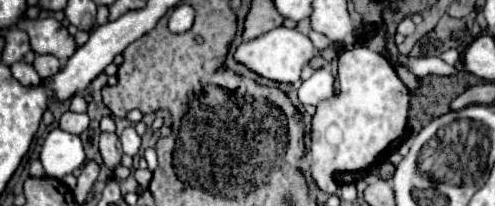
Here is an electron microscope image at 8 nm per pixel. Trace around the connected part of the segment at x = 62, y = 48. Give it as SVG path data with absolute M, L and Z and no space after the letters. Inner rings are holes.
M27 18L21 20L17 26L29 34L31 48L35 50L35 54L53 54L59 60L67 60L77 50L75 38L55 18L41 18L41 20Z

